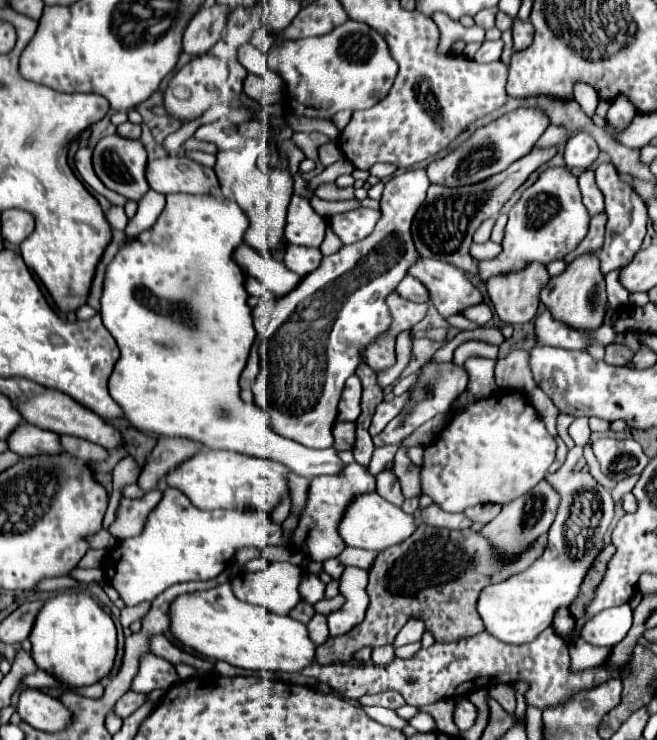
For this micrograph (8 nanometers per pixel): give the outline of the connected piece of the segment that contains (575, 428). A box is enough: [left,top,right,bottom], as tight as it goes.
[569,417,591,447]

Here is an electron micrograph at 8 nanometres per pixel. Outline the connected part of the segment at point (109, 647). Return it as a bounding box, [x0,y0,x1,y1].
[29,591,117,689]

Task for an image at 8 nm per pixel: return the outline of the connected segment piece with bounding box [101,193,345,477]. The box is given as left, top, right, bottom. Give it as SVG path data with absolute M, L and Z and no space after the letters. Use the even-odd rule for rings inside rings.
M173 193L173 195L166 195L165 209L161 211L157 223L153 227L149 227L147 231L139 233L135 239L129 239L119 249L119 253L115 255L115 259L107 267L105 289L103 289L103 297L101 297L103 325L115 337L115 341L121 349L121 357L115 363L115 369L109 377L109 395L121 407L123 419L127 419L133 427L137 427L141 431L151 431L151 433L157 433L161 437L187 437L187 439L193 439L193 441L201 441L205 445L205 449L227 449L227 451L235 451L235 453L243 453L243 455L253 455L253 457L279 461L289 471L293 471L295 475L301 475L301 477L339 475L345 463L339 459L335 449L309 449L309 447L297 443L297 441L289 441L289 439L277 435L271 429L265 411L261 411L261 407L257 407L255 403L243 403L241 397L239 397L239 375L245 367L249 349L255 341L251 307L247 309L247 297L249 295L247 295L245 285L243 285L245 275L243 275L241 267L233 261L233 251L243 243L243 235L245 235L247 227L249 227L249 221L247 221L245 213L241 211L241 207L233 199L223 199L221 195L219 197L217 195L205 195L205 197L197 195L195 197L195 195L185 195L185 193Z

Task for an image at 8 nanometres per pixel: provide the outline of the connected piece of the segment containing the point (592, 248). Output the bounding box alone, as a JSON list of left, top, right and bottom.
[565,213,607,263]

